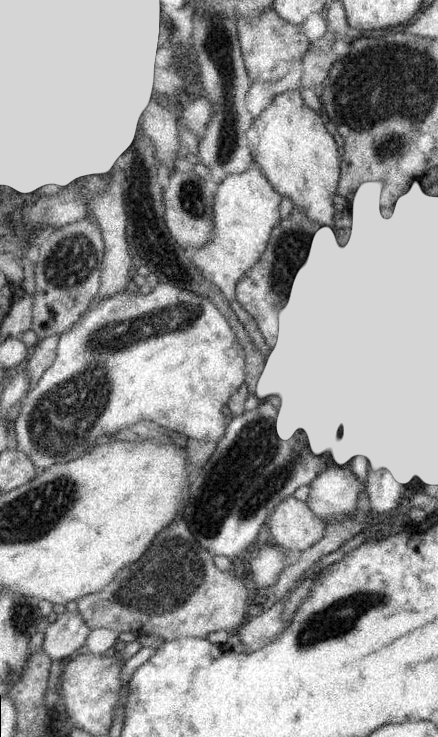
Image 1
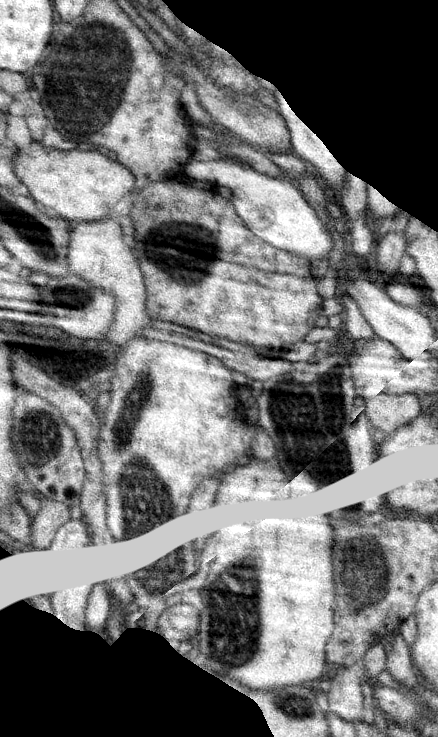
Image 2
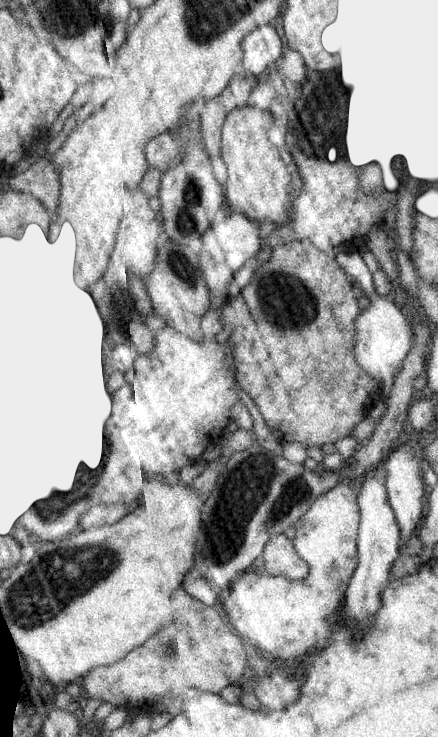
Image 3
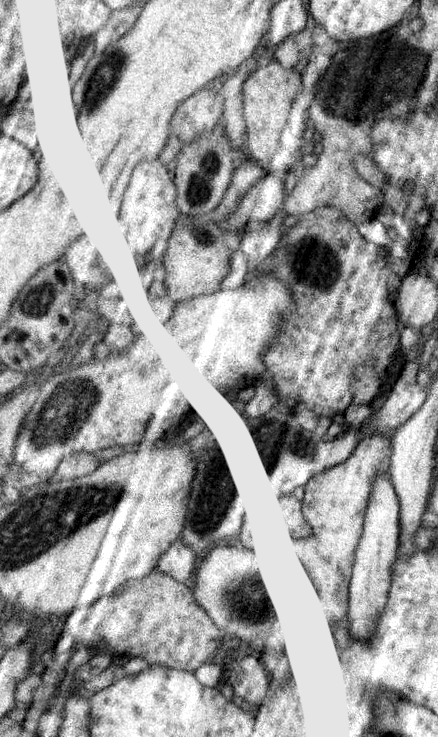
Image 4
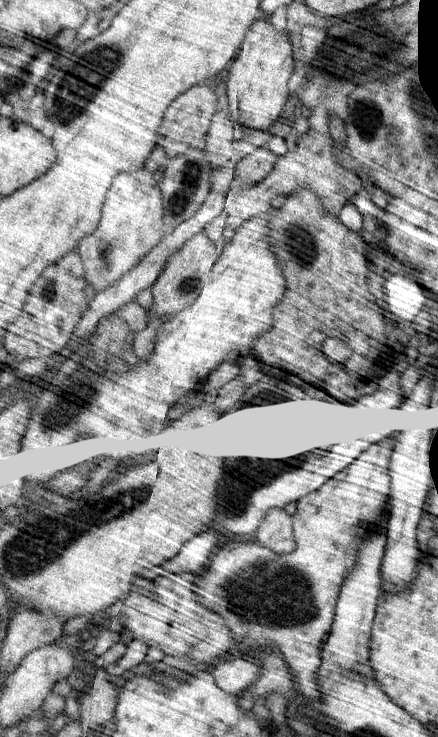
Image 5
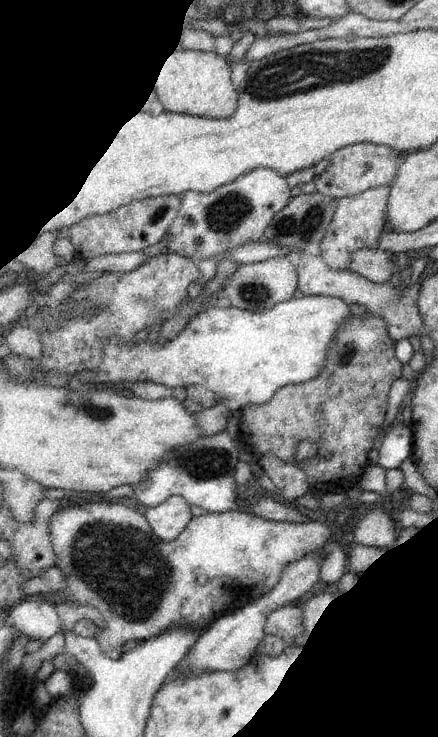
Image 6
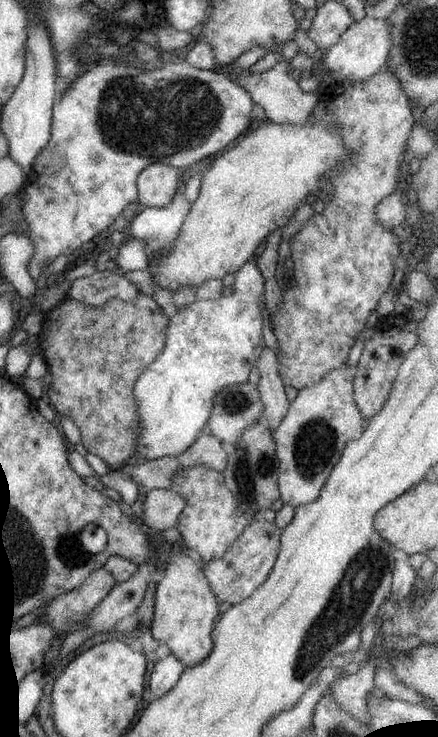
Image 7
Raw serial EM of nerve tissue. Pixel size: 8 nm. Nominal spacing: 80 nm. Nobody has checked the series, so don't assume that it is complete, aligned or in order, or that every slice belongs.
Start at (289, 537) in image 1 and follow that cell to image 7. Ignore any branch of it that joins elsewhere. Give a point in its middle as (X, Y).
(156, 187)

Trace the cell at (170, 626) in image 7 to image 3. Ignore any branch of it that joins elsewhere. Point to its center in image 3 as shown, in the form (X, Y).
(255, 183)

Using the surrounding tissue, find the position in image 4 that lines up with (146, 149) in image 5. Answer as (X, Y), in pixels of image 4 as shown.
(162, 146)

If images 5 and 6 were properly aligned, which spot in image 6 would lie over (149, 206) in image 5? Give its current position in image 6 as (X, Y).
(272, 203)

